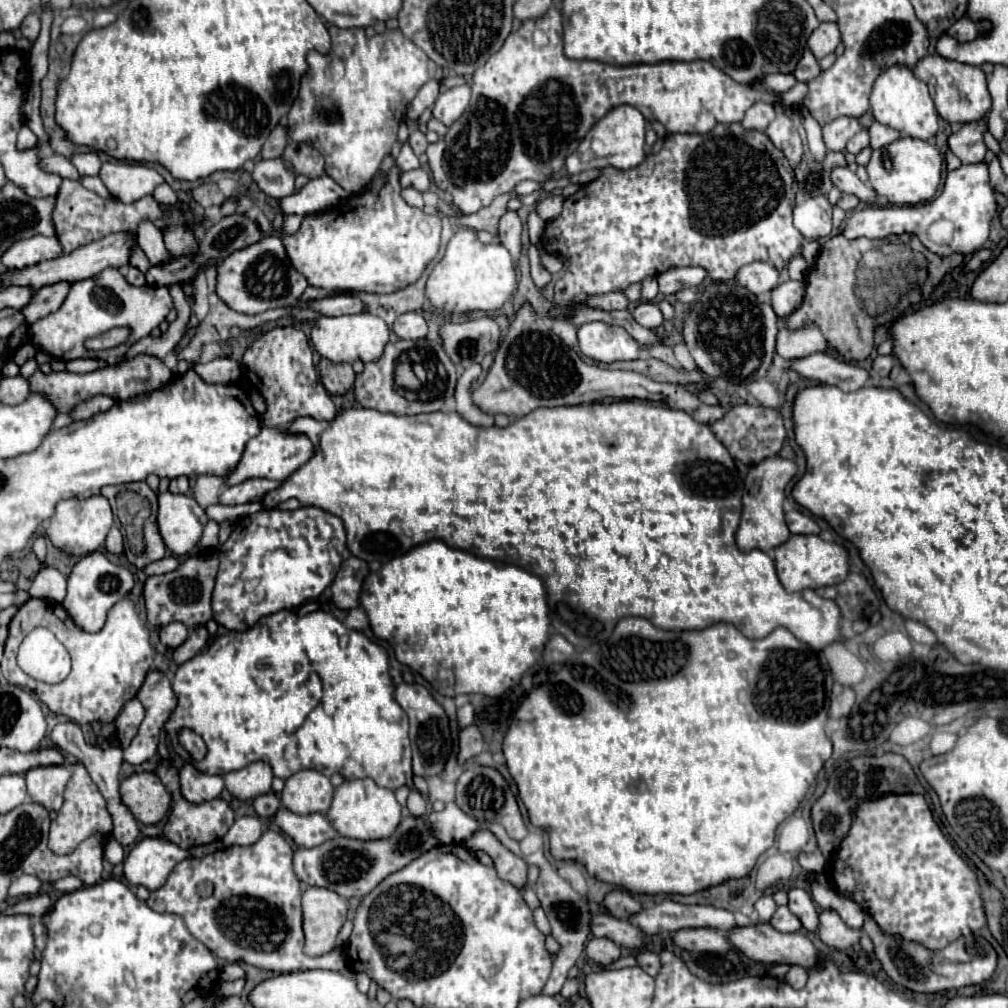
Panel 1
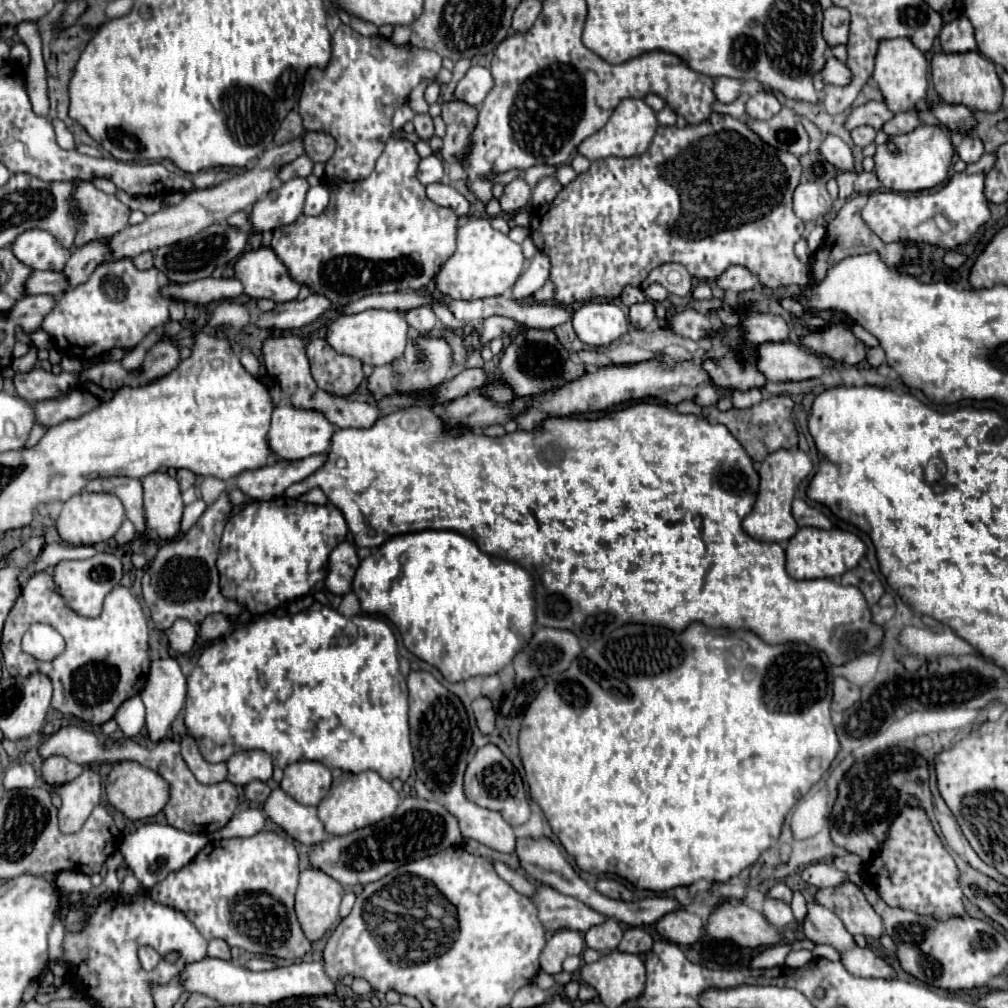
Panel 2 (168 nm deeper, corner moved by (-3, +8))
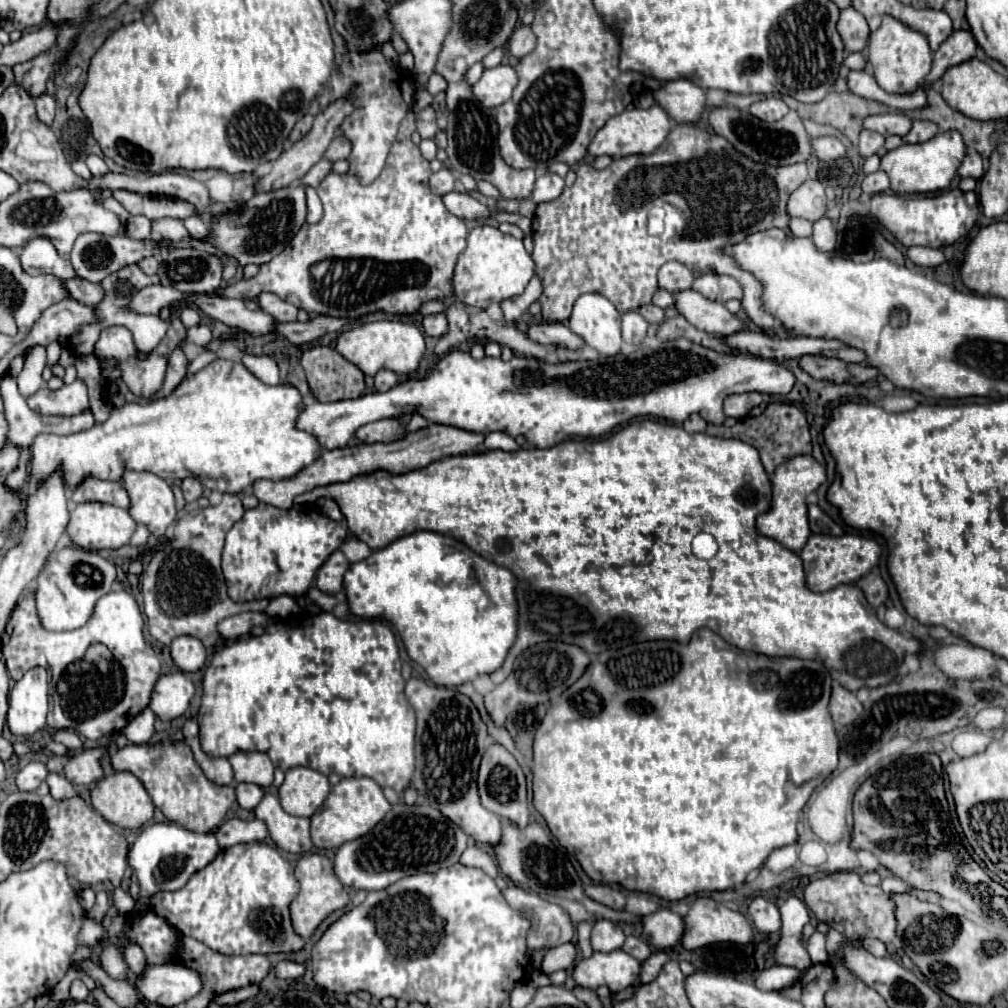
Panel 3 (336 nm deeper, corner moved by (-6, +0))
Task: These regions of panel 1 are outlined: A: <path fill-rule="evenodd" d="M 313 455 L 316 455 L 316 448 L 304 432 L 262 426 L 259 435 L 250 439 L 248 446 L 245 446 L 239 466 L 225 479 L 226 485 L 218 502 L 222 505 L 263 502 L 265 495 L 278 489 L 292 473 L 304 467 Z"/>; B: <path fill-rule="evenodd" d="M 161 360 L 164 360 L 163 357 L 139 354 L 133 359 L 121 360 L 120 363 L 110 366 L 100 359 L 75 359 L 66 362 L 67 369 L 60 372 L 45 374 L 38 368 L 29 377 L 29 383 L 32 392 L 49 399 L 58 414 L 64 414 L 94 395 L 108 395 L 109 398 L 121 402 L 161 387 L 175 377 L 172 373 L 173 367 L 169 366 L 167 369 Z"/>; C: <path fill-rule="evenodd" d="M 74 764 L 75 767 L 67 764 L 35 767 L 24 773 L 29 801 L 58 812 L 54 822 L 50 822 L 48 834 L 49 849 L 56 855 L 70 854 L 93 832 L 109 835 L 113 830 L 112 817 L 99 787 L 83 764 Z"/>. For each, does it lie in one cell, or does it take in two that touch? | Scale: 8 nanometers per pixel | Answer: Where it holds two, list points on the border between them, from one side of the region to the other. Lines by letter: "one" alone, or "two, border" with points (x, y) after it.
A: two, border (283, 481), (258, 476), (226, 485)
B: two, border (108, 365), (84, 373), (66, 370)
C: two, border (71, 767), (71, 774), (63, 789), (63, 801), (58, 811)

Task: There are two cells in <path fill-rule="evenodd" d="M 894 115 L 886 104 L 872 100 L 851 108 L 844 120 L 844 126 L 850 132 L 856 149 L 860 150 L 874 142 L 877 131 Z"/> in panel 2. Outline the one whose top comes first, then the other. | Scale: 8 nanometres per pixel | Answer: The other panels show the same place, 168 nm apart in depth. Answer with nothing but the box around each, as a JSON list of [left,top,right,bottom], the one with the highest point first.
[[844,100,894,132],[850,126,876,150]]

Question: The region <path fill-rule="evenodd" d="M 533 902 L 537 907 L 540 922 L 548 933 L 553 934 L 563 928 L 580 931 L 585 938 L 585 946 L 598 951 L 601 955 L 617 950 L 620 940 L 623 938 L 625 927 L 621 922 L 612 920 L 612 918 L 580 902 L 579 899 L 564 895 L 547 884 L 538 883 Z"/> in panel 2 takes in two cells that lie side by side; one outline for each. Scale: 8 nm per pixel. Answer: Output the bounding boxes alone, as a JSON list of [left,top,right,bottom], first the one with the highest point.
[[533,883,609,934],[583,918,624,955]]

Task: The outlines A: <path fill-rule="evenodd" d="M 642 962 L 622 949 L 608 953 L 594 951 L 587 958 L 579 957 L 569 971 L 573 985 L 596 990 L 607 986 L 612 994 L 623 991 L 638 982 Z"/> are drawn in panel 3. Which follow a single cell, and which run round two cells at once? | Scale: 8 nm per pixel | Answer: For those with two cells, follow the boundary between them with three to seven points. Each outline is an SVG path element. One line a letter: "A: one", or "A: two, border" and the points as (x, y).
A: one

